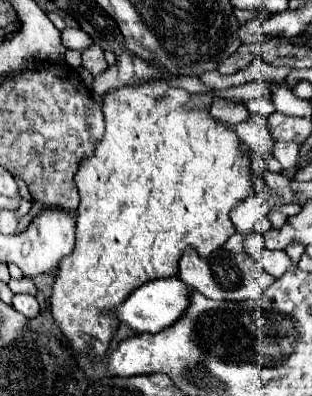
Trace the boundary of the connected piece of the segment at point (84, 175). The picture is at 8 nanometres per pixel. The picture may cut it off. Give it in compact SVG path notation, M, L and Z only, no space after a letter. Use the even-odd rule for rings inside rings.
M149 81L149 83L137 85L137 87L121 87L121 89L113 89L107 95L103 95L103 115L105 115L103 139L97 143L93 157L83 159L83 163L75 175L75 183L77 183L79 195L81 195L81 203L77 207L77 231L75 231L77 243L75 243L73 253L67 255L65 259L61 259L61 263L57 267L55 283L53 283L53 293L51 293L51 315L53 315L55 323L59 325L63 339L69 343L69 347L75 353L85 353L91 361L103 359L105 351L109 349L109 341L113 339L115 331L121 325L119 319L113 319L113 313L109 313L109 311L115 311L143 283L153 281L153 279L163 279L163 277L175 277L179 273L177 261L181 257L181 251L185 251L187 247L193 247L199 257L209 257L215 249L219 249L235 233L235 227L229 217L231 209L239 203L239 199L245 199L253 193L253 183L249 177L251 161L249 161L249 157L241 155L237 135L231 133L217 119L213 119L207 109L187 111L185 105L187 105L189 97L191 97L191 93L187 93L183 89L167 87L163 81Z

